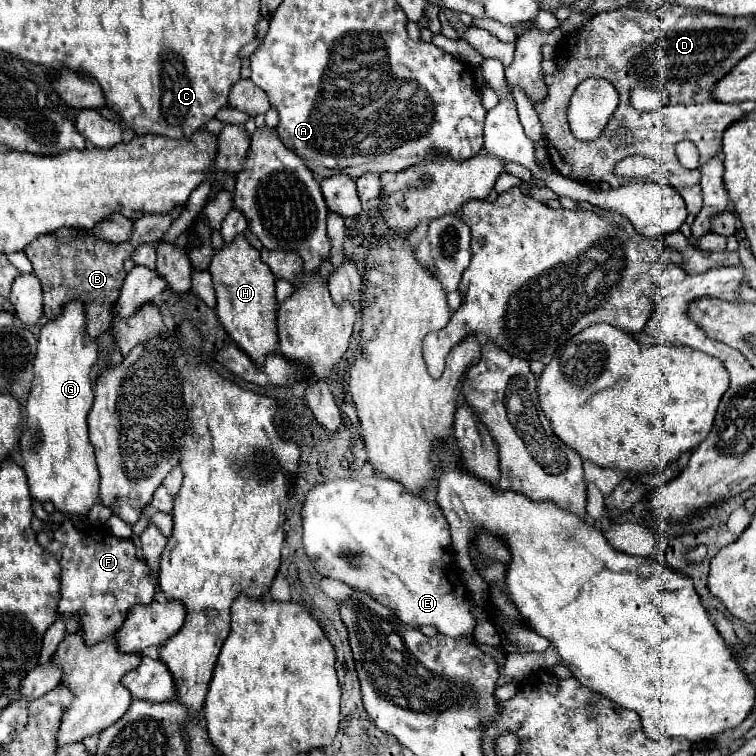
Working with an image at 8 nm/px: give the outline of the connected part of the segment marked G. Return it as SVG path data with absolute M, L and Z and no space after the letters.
M74 300L56 316L42 326L38 336L38 352L34 358L34 380L26 400L26 424L20 438L20 456L22 468L28 476L28 486L32 498L46 502L50 500L58 510L68 516L84 516L98 502L98 482L100 474L96 472L96 460L92 452L92 444L88 440L88 412L94 404L94 388L92 388L92 370L98 362L98 344L88 336L84 304Z

